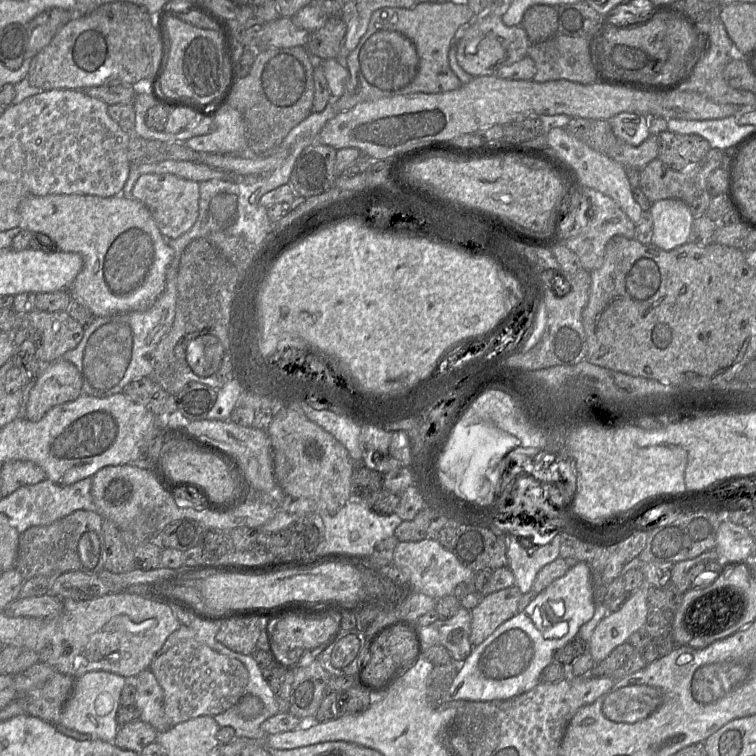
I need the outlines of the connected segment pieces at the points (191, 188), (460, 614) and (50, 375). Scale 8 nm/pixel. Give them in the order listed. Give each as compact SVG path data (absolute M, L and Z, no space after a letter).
M142 174L135 182L131 196L144 204L166 239L175 239L196 222L199 210L199 183L172 174Z
M460 607L451 618L438 619L424 627L417 625L425 648L442 645L450 652L454 662L462 663L473 649L470 642L470 611Z
M64 359L44 365L29 393L26 419L37 422L54 406L73 401L81 394L82 380L76 366Z

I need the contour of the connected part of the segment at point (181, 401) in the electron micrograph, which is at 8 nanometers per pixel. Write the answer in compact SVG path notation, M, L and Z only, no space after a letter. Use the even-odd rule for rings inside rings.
M190 382L175 395L178 411L189 420L205 419L214 405L217 390L200 382Z

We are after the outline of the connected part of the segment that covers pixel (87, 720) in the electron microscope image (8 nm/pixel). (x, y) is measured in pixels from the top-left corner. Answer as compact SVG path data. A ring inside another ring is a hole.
M93 671L75 678L72 692L64 704L59 724L83 734L89 734L95 739L113 743L118 731L117 711L120 707L120 697L128 680L120 675Z

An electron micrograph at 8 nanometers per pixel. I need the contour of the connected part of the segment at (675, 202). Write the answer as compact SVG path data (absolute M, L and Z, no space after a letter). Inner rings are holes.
M663 199L652 203L651 243L662 250L672 250L689 241L693 215L687 203L679 199Z

